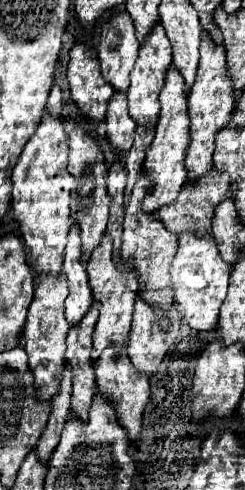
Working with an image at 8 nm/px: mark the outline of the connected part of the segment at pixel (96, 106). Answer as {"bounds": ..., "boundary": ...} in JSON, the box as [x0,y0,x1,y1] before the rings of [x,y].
{"bounds":[67,42,113,122],"boundary":[[[75,42],[69,52],[67,80],[71,98],[81,112],[91,120],[101,122],[105,118],[105,108],[113,94],[113,86],[105,82],[99,68],[99,58],[83,42]]]}

